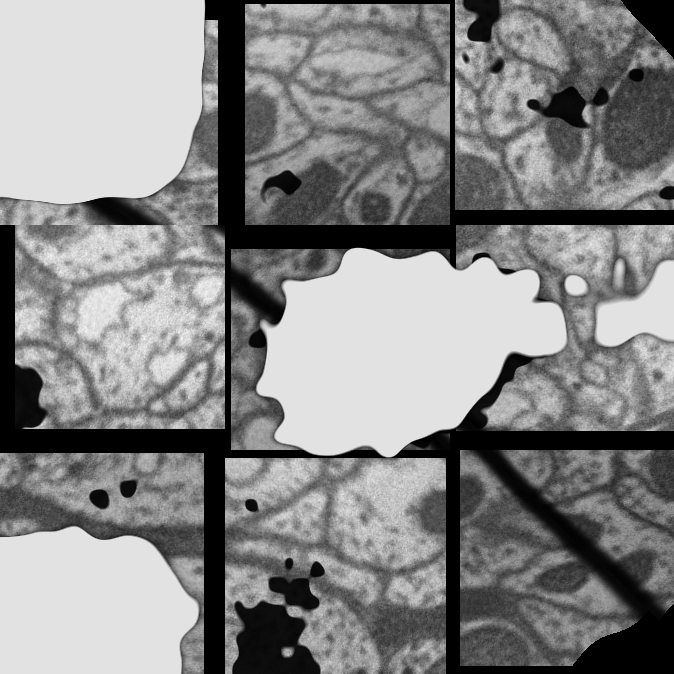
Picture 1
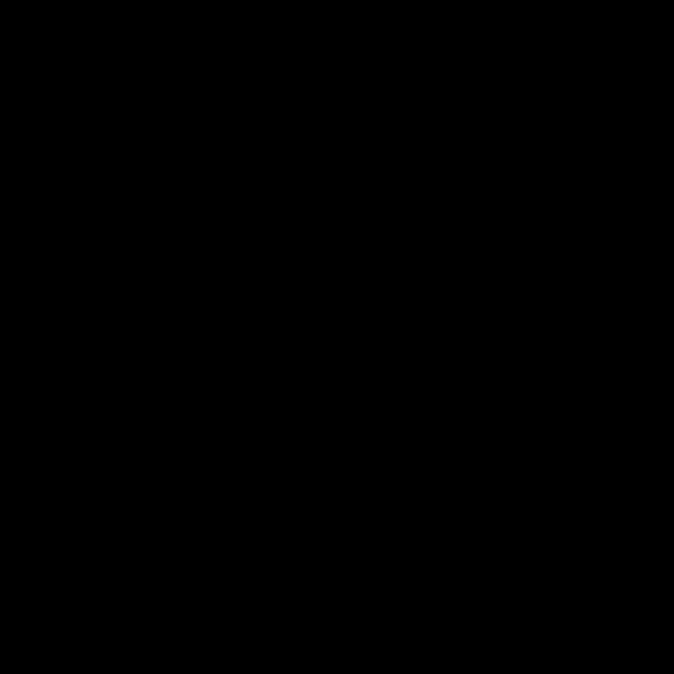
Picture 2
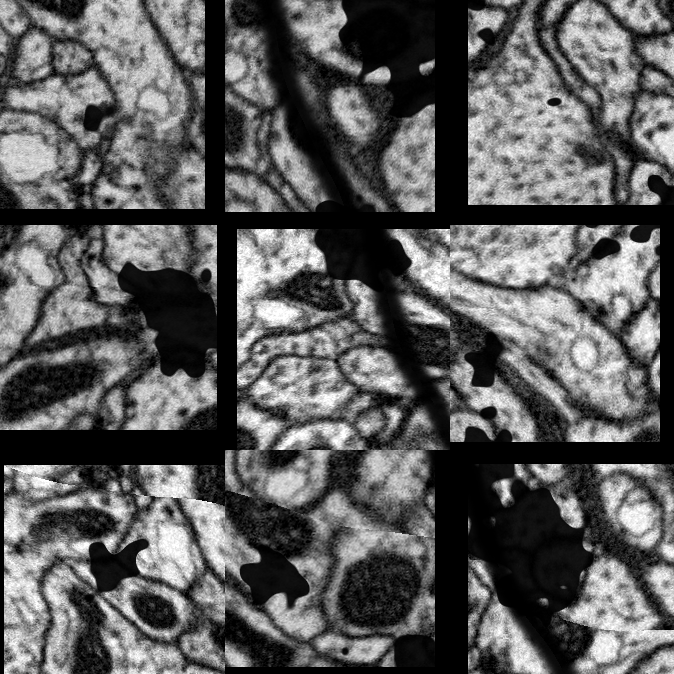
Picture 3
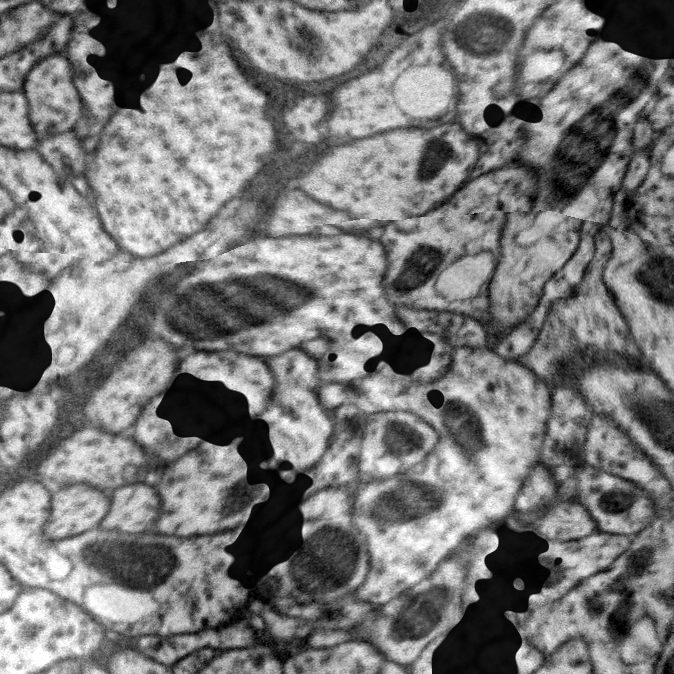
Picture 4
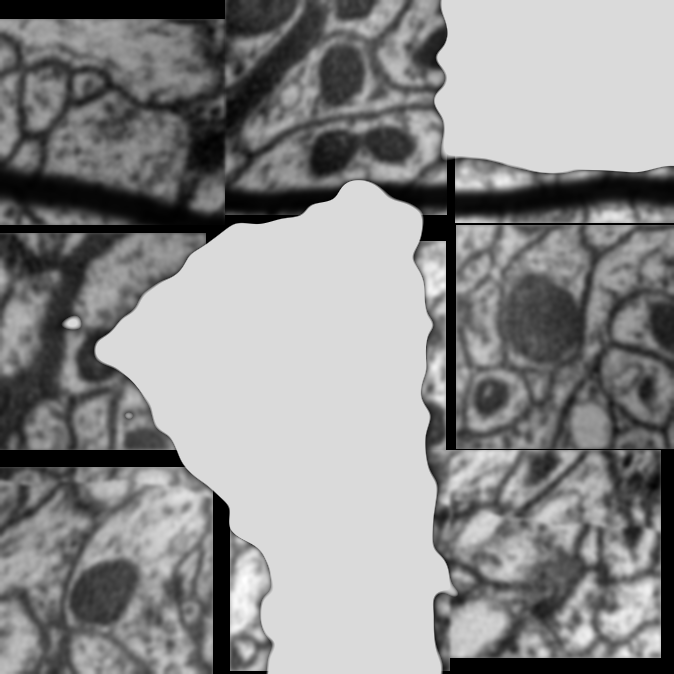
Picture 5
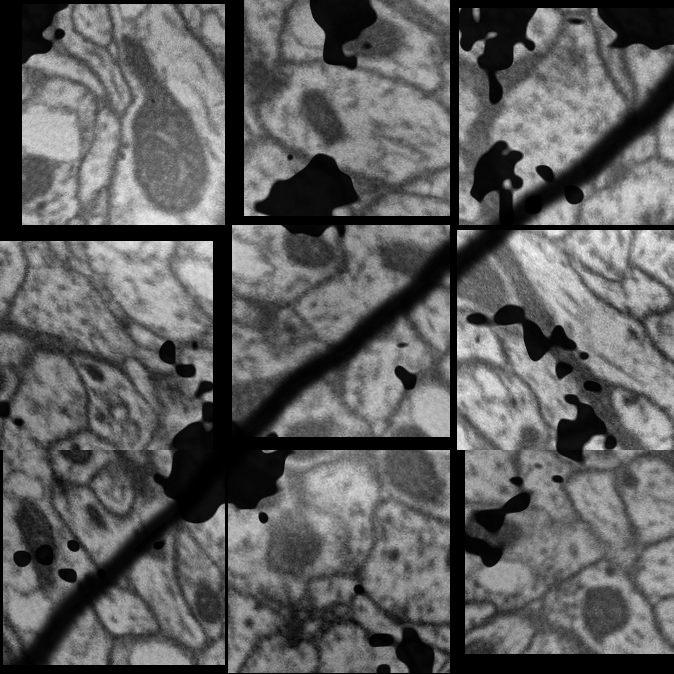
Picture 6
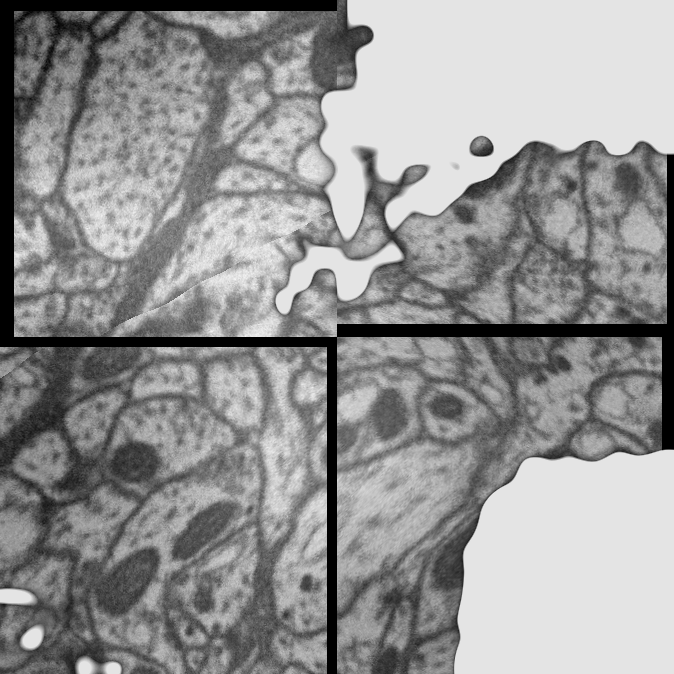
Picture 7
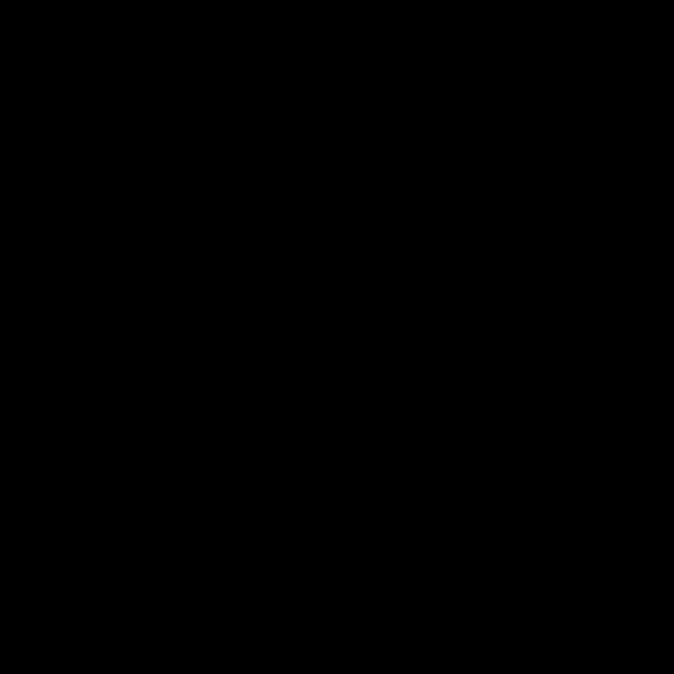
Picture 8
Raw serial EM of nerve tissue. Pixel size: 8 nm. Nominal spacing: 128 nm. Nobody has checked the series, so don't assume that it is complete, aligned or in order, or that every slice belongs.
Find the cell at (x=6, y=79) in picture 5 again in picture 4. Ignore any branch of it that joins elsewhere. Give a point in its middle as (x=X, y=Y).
(x=53, y=103)

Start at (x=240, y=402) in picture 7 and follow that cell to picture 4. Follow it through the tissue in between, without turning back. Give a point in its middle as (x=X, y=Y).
(x=296, y=436)

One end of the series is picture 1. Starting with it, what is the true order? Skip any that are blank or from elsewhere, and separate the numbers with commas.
1, 5, 7, 6, 4, 3

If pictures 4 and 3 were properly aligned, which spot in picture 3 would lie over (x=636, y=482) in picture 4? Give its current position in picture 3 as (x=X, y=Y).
(x=86, y=503)

